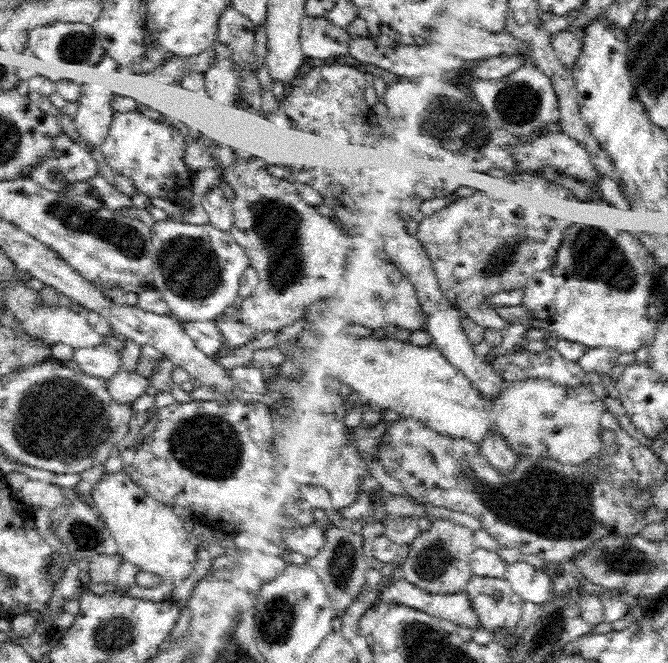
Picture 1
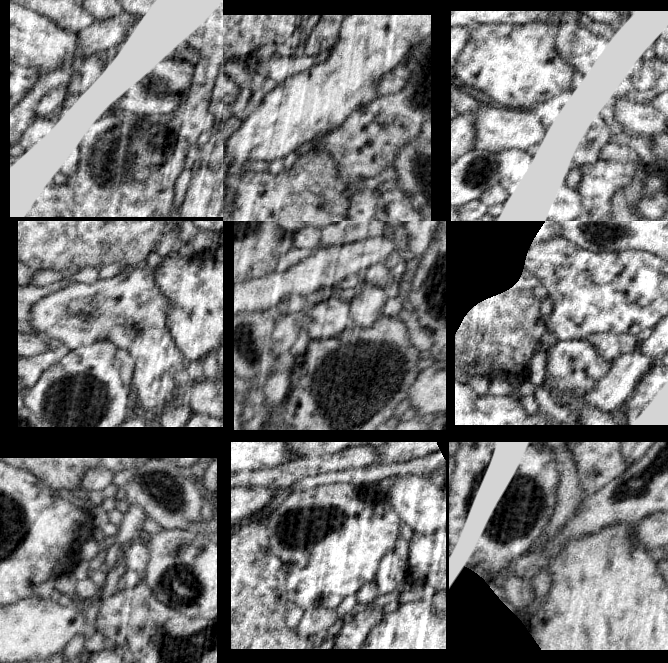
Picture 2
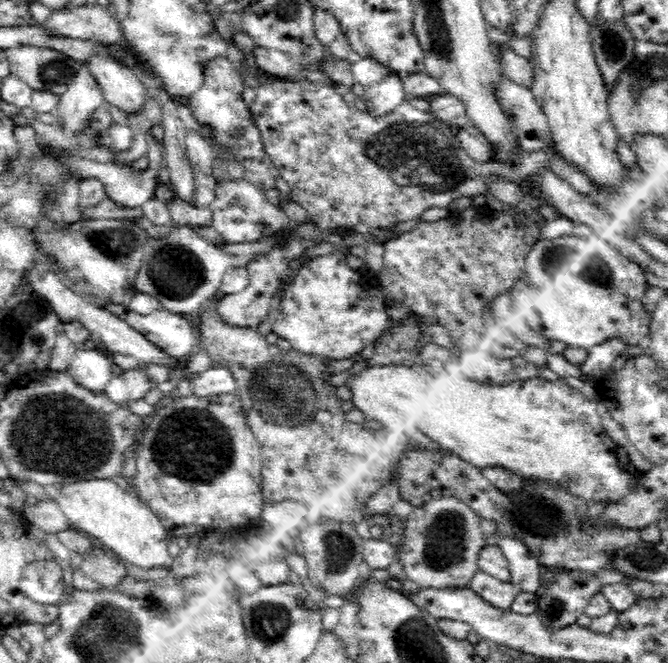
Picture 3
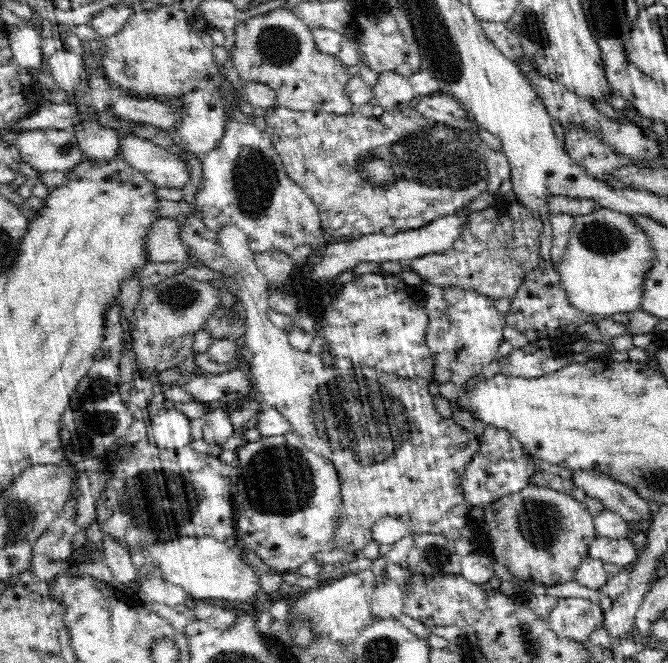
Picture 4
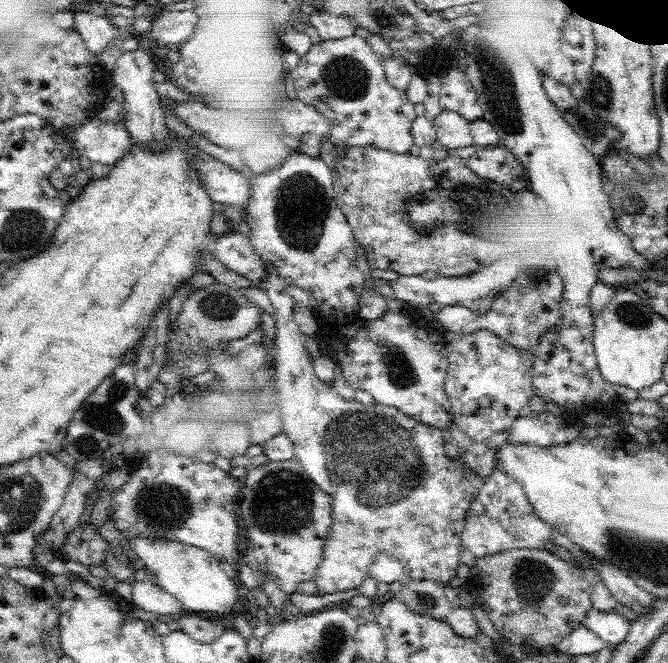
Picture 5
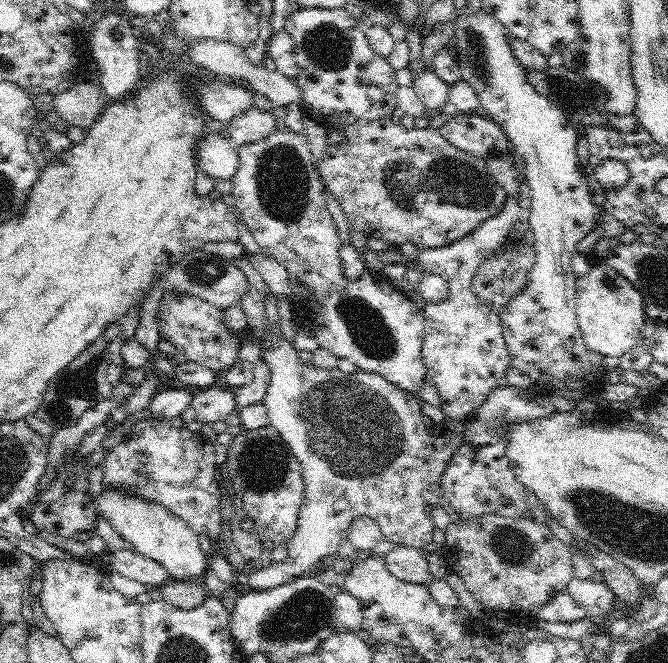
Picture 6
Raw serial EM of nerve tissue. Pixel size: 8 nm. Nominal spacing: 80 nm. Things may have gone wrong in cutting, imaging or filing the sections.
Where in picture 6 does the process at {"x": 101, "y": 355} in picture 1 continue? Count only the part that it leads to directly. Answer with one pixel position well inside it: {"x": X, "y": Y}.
{"x": 168, "y": 405}

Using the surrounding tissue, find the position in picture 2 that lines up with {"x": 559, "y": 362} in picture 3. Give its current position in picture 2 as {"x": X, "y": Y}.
{"x": 368, "y": 603}

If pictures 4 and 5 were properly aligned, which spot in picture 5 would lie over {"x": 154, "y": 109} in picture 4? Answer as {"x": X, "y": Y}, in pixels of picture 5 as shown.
{"x": 214, "y": 121}

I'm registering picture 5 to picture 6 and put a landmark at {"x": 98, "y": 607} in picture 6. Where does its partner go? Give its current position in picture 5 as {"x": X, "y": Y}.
{"x": 120, "y": 639}

